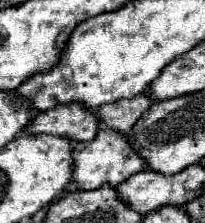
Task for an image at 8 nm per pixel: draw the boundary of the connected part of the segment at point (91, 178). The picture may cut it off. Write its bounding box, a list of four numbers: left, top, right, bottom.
[73,128,145,190]

